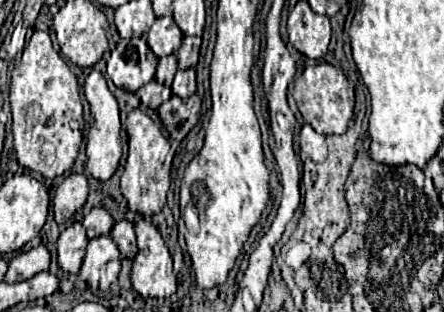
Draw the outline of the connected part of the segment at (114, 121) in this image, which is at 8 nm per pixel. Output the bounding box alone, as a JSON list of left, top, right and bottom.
[85,71,121,181]

